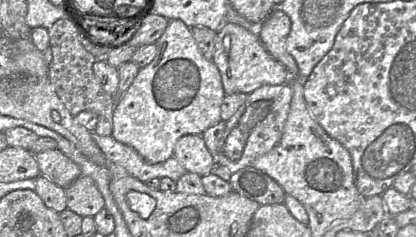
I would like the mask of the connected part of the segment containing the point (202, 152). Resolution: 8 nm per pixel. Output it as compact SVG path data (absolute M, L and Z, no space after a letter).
M188 134L180 137L175 144L173 157L187 172L205 176L212 173L215 161L201 135Z

